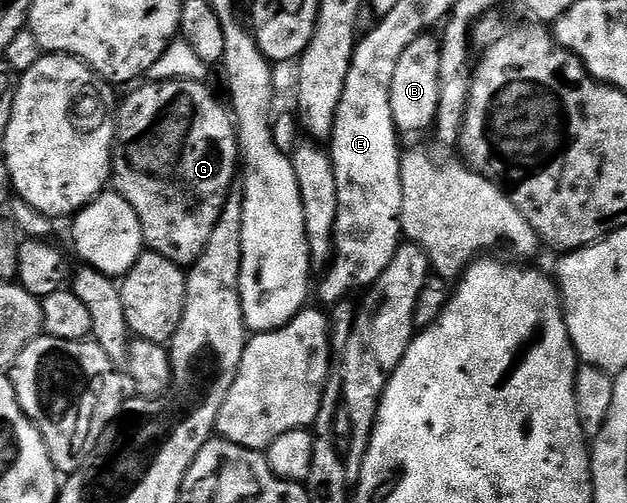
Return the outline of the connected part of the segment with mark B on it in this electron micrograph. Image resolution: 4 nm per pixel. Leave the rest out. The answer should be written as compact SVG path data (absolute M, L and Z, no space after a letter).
M422 33L403 49L399 65L395 65L395 77L391 77L391 113L402 136L425 131L437 121L439 105L439 57L441 44L433 33Z

